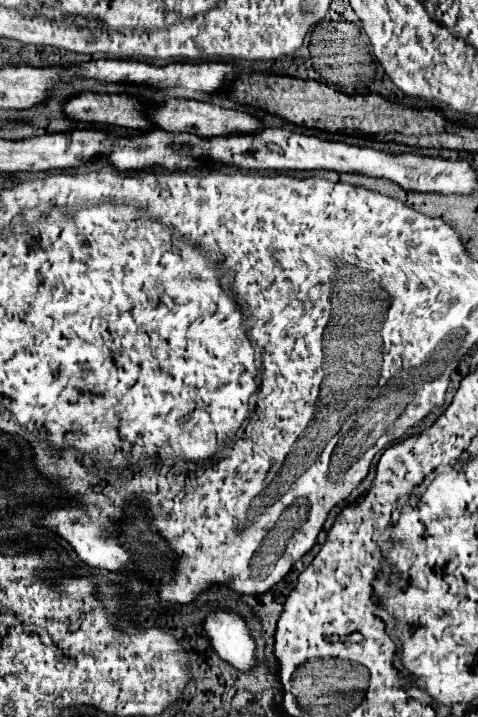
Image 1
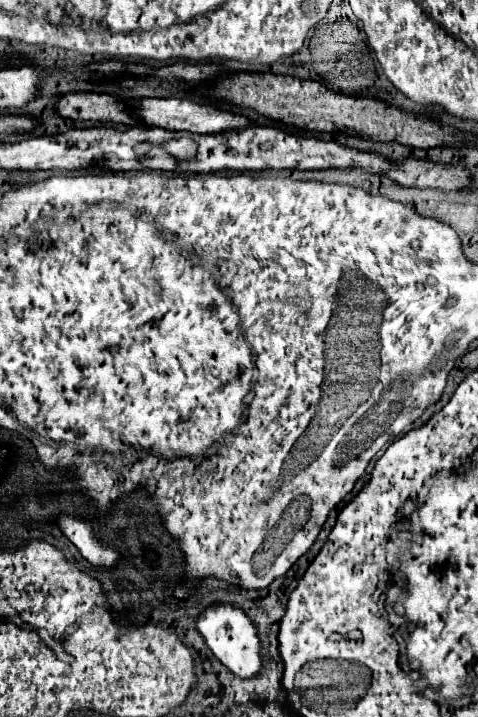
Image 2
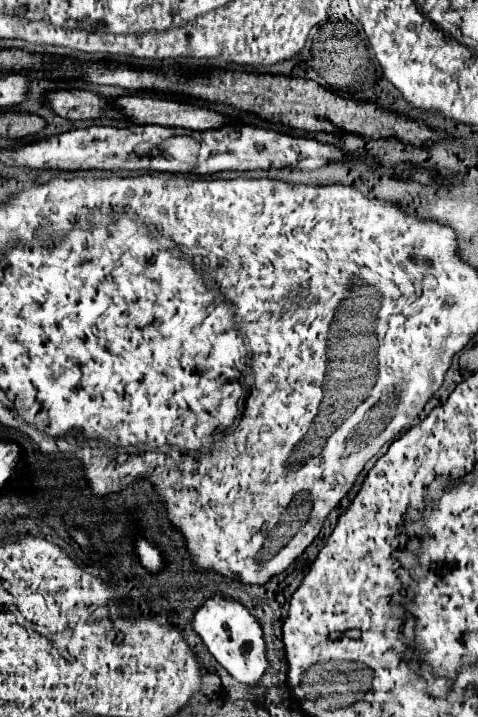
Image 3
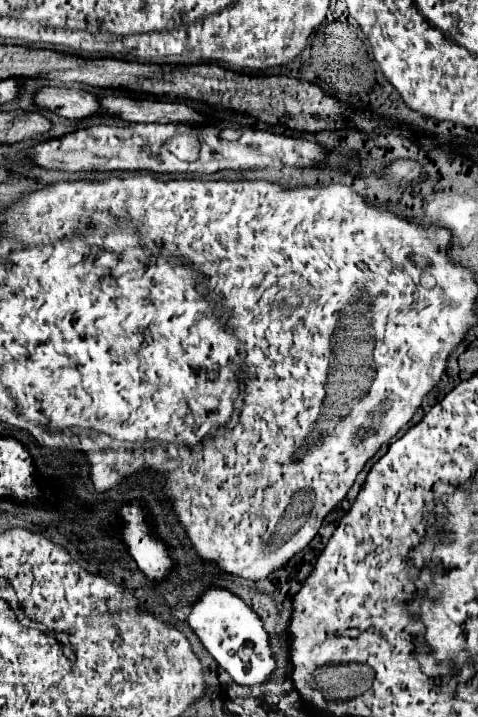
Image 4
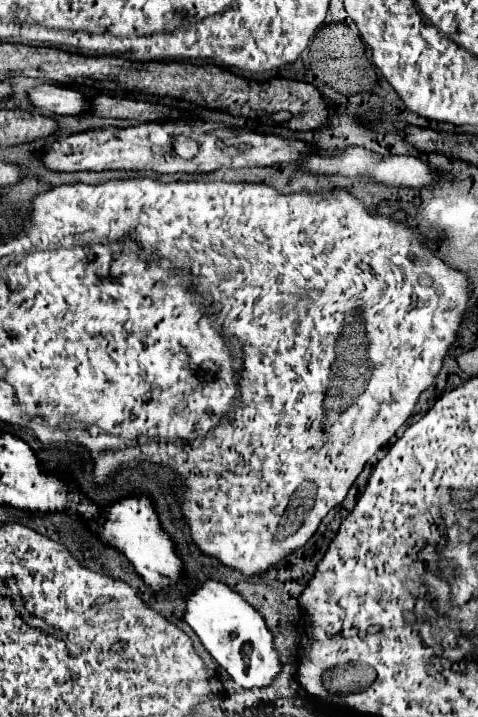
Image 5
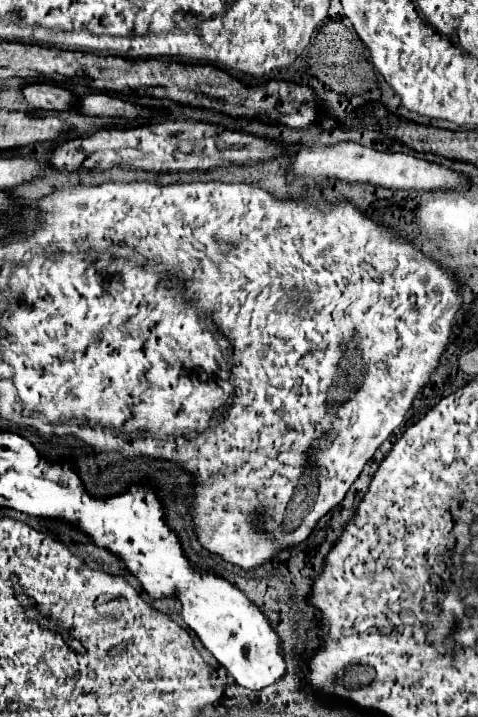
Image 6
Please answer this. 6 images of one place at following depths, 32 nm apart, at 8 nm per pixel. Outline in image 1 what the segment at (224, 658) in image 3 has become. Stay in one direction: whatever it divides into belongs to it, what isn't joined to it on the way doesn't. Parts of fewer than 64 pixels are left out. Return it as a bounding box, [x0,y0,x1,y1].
[204,612,254,670]

